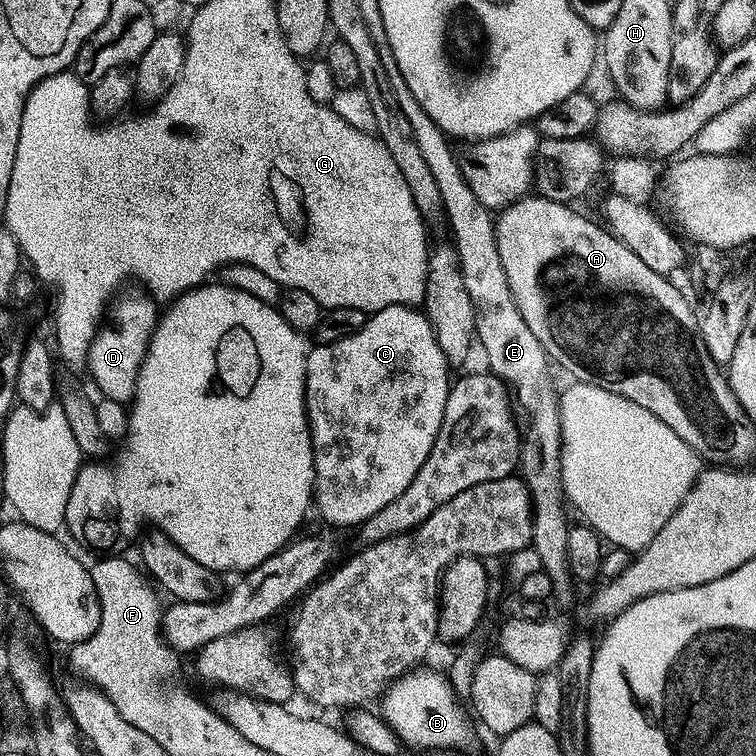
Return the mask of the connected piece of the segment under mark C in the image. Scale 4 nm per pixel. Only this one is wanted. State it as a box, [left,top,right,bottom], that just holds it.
[304,304,450,526]

